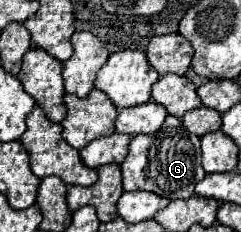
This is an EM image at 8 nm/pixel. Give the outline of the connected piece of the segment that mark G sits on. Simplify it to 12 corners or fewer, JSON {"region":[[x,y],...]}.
{"region":[[167,115],[131,139],[125,191],[171,201],[205,177],[199,137]]}

